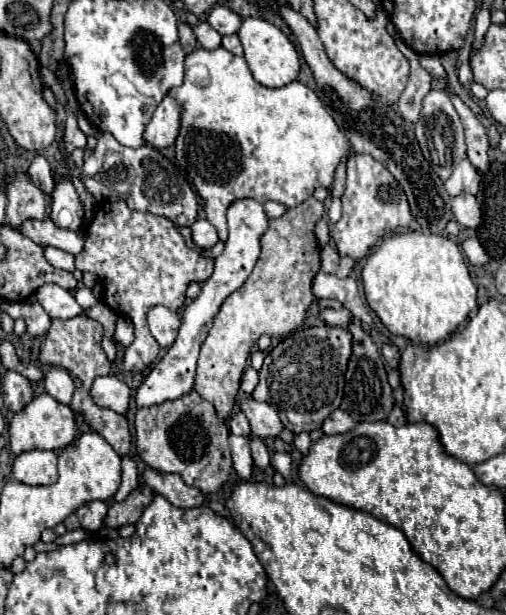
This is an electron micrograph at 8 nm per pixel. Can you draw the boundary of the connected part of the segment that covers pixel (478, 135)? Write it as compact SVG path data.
M445 89L445 93L449 95L451 103L455 105L461 123L465 127L465 141L467 141L467 157L471 161L473 167L477 167L479 173L485 173L489 169L489 141L487 141L487 133L485 127L479 123L479 119L473 115L473 111L451 91Z

